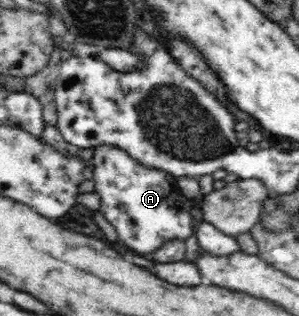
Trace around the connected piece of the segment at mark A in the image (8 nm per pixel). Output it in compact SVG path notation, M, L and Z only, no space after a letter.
M108 144L95 146L88 166L93 169L91 183L95 187L95 192L101 195L99 211L117 231L118 240L127 244L129 248L133 248L135 252L141 252L141 254L152 253L168 240L181 239L185 241L189 236L196 235L197 225L191 222L191 216L189 216L192 200L181 194L181 190L176 183L177 178L174 176L160 169L143 167L137 161L133 161L133 158L124 150Z

